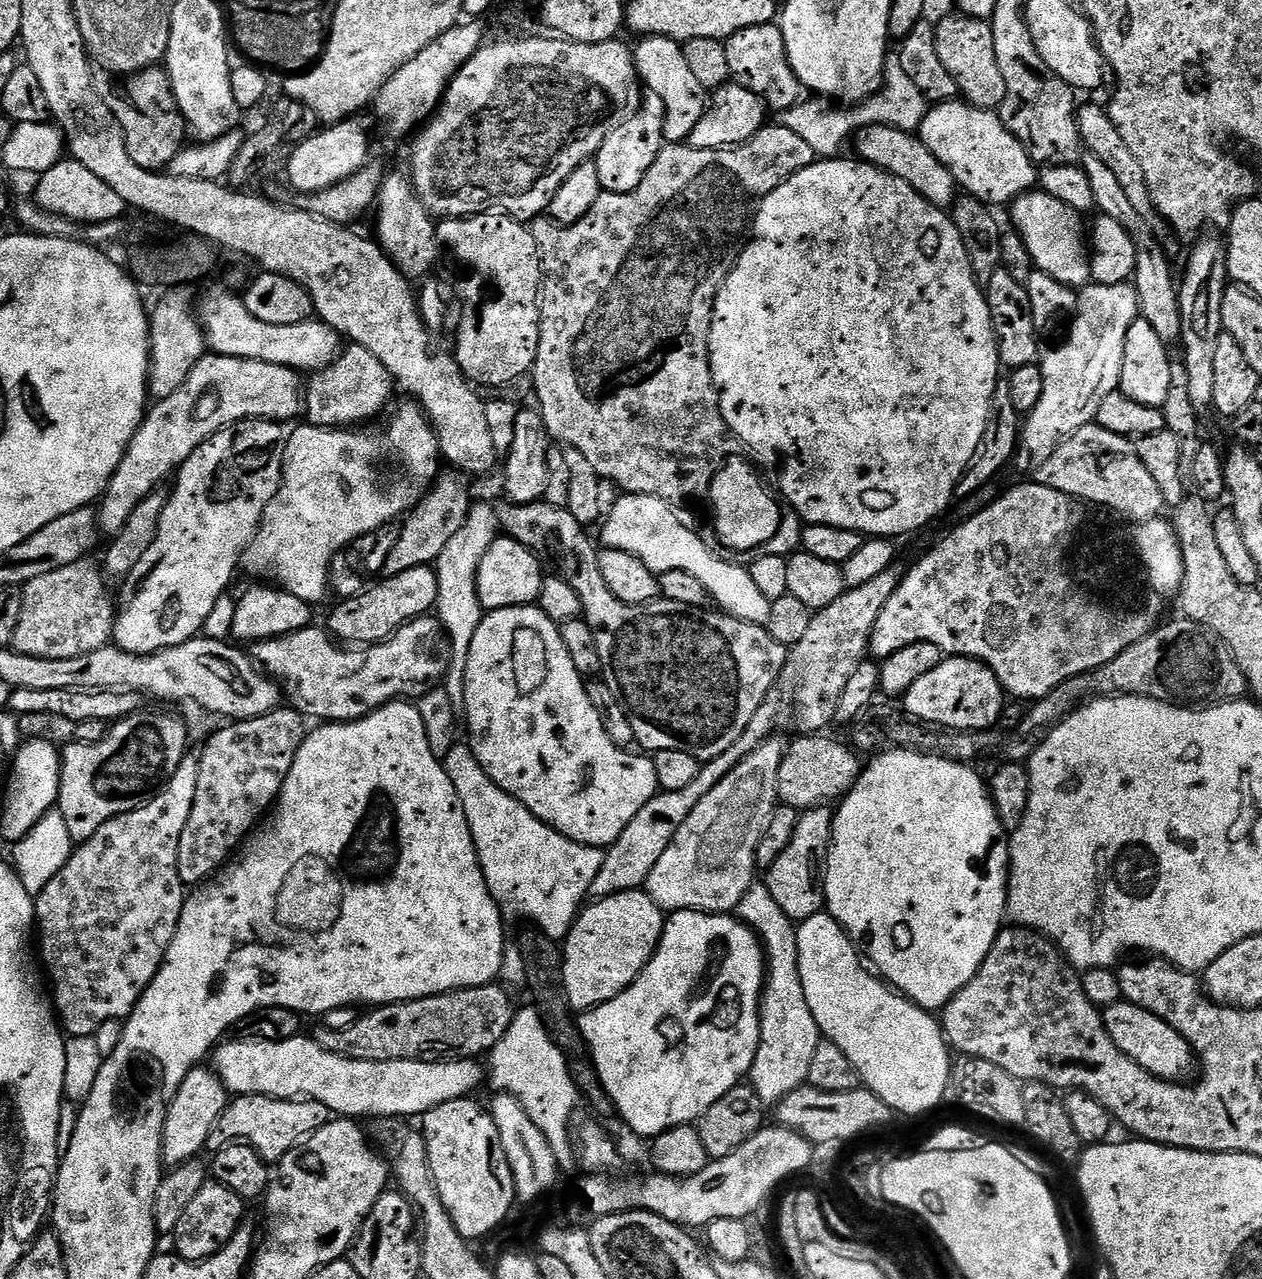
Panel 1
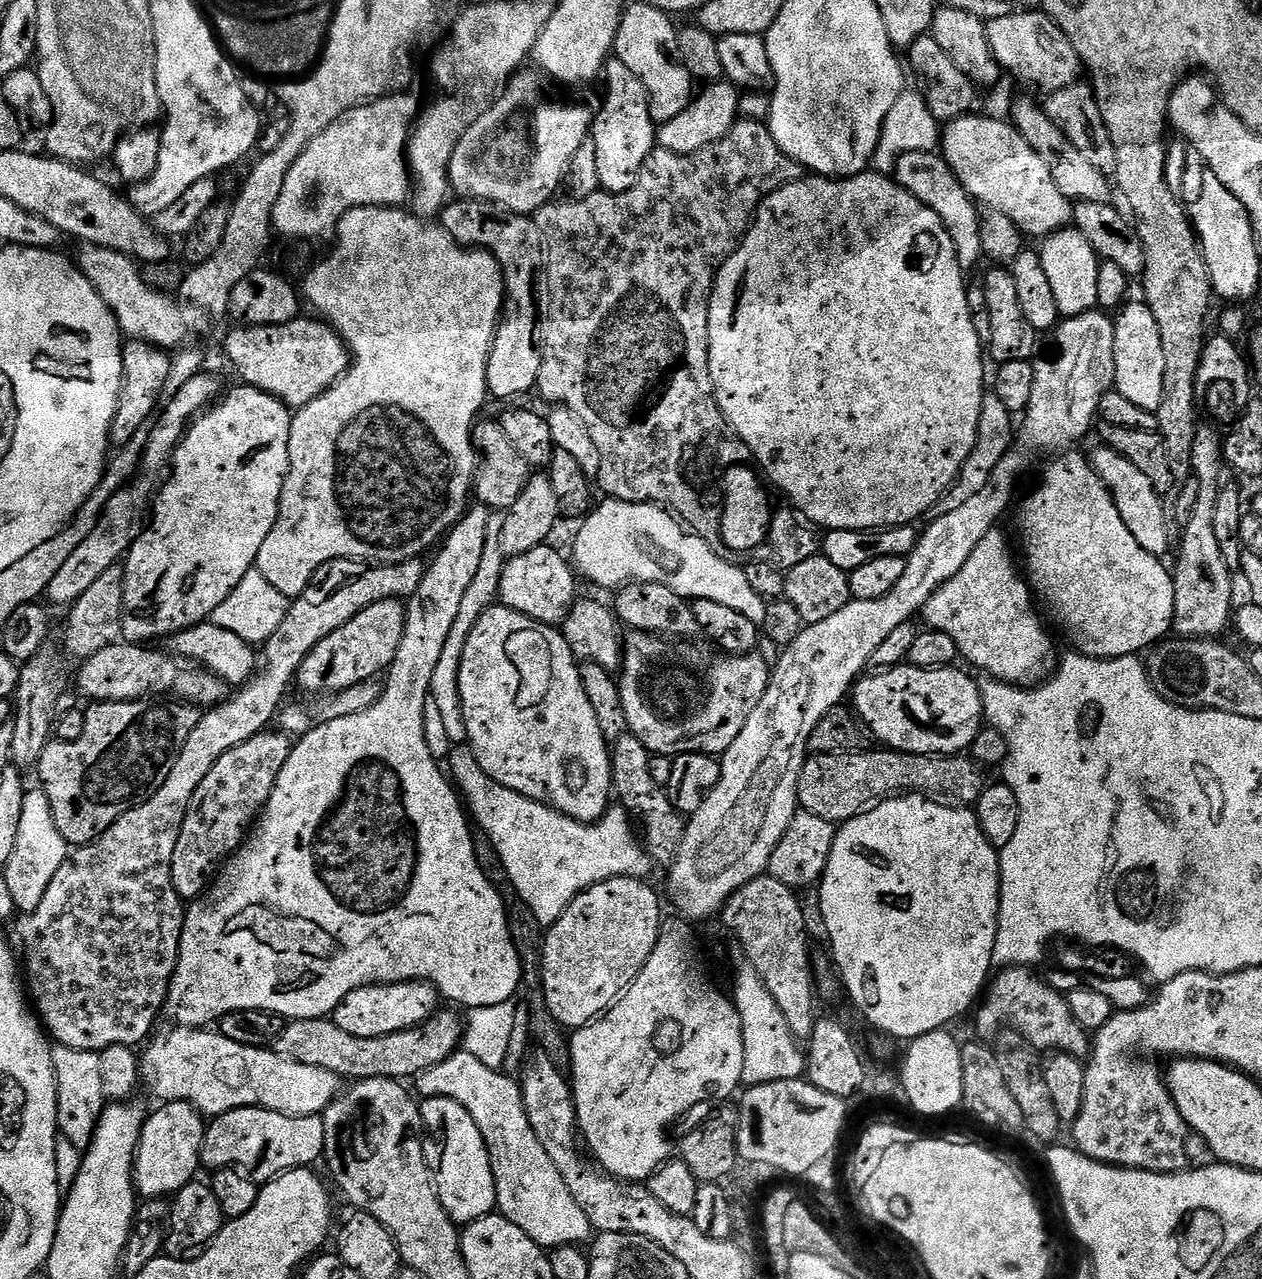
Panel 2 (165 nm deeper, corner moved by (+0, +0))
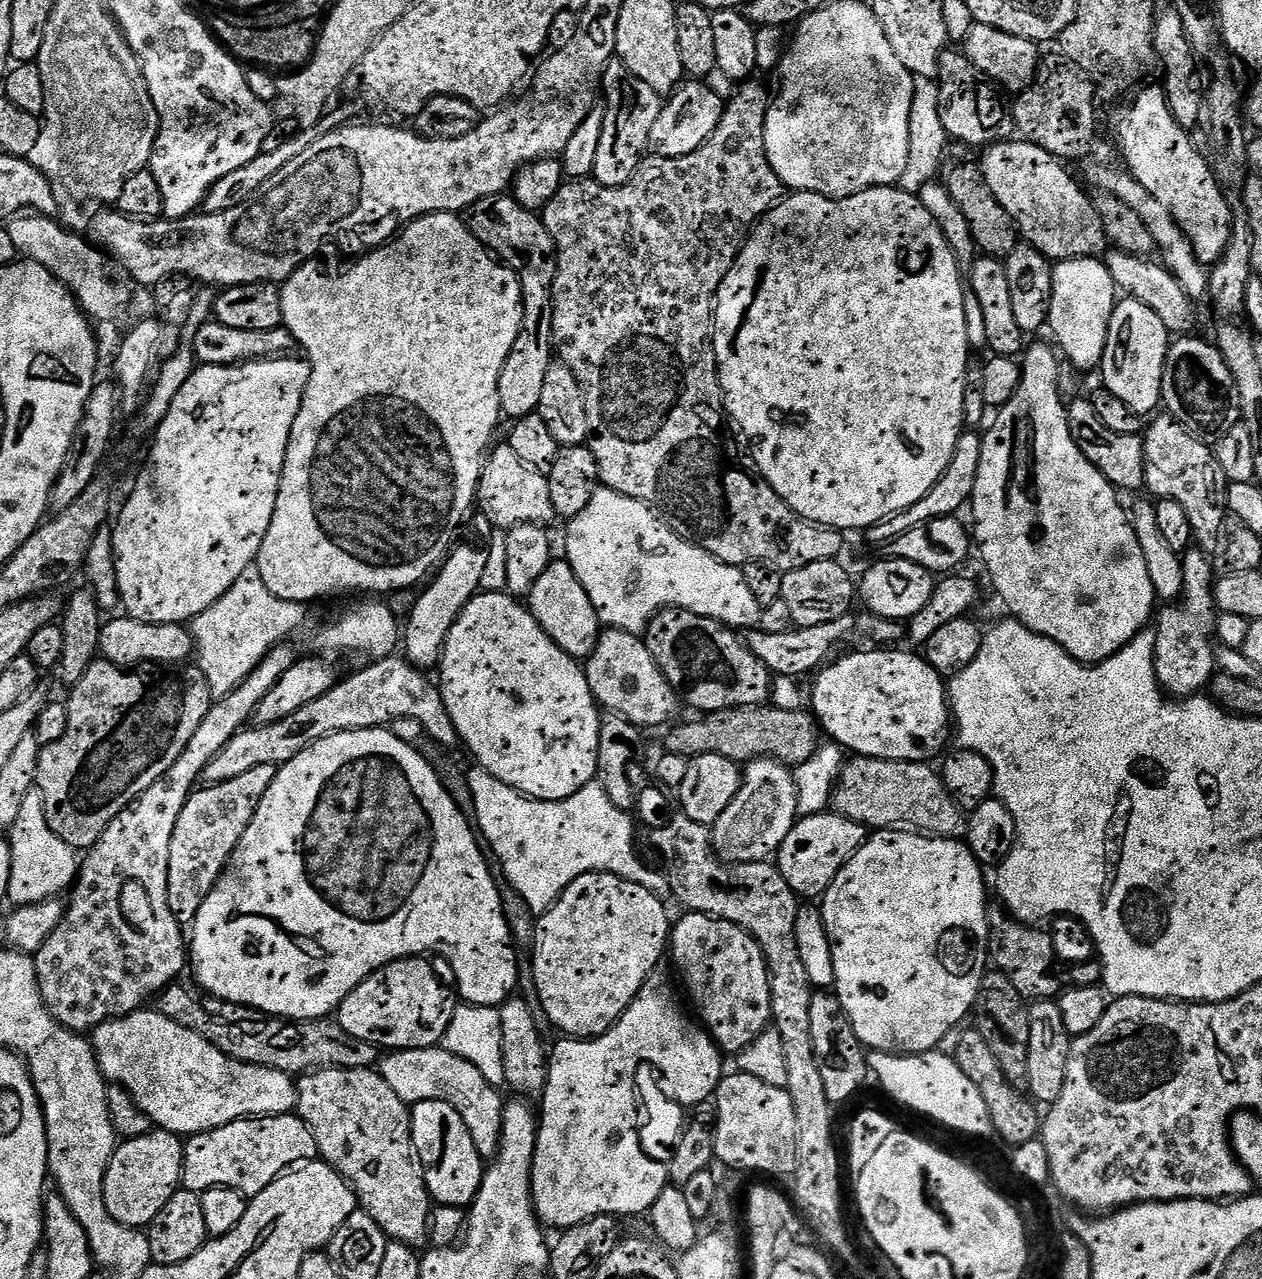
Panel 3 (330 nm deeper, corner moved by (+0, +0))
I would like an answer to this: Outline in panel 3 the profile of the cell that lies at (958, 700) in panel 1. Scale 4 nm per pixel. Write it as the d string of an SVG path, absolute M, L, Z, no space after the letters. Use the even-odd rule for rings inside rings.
M900 650L872 651L876 652L856 652L853 656L842 657L841 660L833 659L815 673L810 708L823 735L835 741L841 749L857 756L917 762L931 761L931 756L939 757L945 751L944 743L948 736L950 740L950 701L945 677L936 672L923 655L896 652Z

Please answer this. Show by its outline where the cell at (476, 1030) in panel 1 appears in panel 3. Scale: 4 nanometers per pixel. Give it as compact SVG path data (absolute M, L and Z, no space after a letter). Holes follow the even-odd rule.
M177 982L163 988L159 996L155 997L155 1011L170 1018L170 1022L178 1022L178 1026L186 1026L186 1030L194 1030L231 1060L241 1060L244 1064L257 1064L289 1074L307 1074L322 1068L372 1068L377 1063L376 1045L346 1034L346 1030L342 1030L335 1019L285 1022L280 1018L272 1018L267 1021L268 1025L239 1028L206 1014L203 1003L199 999L196 1001L182 985Z

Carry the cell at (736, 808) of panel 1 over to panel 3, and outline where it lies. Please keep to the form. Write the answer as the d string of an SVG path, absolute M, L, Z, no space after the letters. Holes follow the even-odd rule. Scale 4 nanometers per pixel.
M753 760L743 769L740 789L710 832L717 860L726 864L767 861L796 824L796 777L777 760Z

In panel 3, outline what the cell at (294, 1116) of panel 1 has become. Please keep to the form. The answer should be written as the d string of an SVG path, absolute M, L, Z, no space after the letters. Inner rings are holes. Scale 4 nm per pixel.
M299 1115L257 1116L235 1120L209 1132L187 1137L182 1166L183 1187L191 1192L233 1188L245 1198L257 1196L285 1172L317 1159L314 1134Z

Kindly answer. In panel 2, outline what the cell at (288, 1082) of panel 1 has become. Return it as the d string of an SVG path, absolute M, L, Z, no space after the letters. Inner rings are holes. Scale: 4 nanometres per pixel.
M172 1026L169 1027L169 1029L169 1032L157 1031L155 1035L147 1041L146 1047L143 1049L145 1052L142 1052L140 1056L140 1074L143 1087L148 1087L149 1090L157 1096L157 1101L167 1102L170 1100L181 1100L187 1104L193 1104L201 1114L208 1118L221 1116L222 1113L229 1112L235 1108L265 1108L271 1112L286 1114L287 1116L318 1116L323 1113L324 1109L332 1105L332 1101L336 1099L338 1093L341 1091L341 1077L335 1076L330 1070L322 1070L318 1066L306 1066L302 1062L294 1062L290 1058L282 1058L278 1053L268 1048L251 1048L245 1044L230 1042L230 1038L226 1038L218 1030L201 1030L199 1028L182 1028L179 1026Z

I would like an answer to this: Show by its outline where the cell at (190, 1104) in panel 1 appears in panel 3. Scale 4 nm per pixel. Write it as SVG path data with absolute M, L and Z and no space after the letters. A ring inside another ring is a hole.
M153 1130L123 1141L110 1158L104 1179L104 1201L110 1218L127 1228L147 1229L162 1206L182 1187L185 1141L175 1132Z

